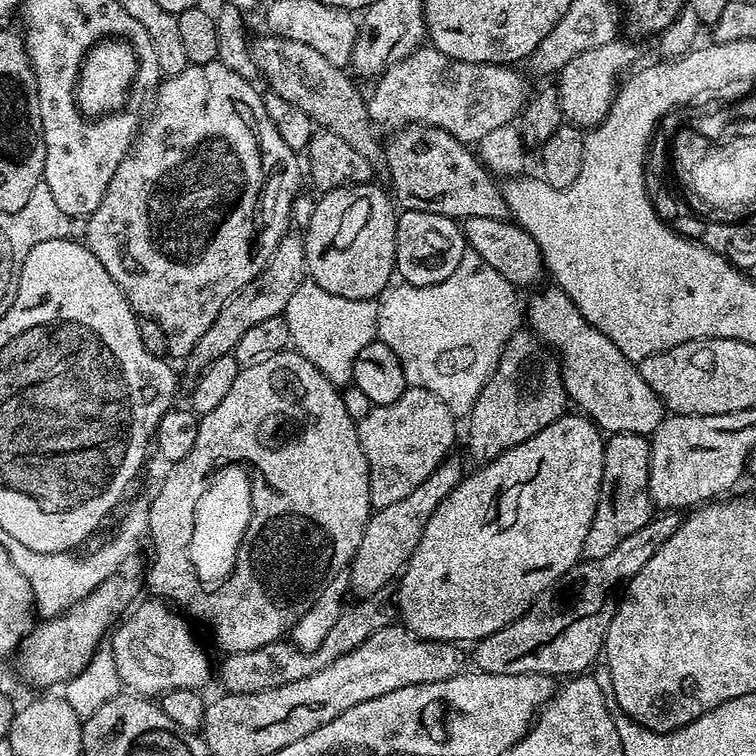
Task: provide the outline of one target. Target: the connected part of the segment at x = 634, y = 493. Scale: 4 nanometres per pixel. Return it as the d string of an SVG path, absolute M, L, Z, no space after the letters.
M613 432L604 441L604 469L602 470L602 486L598 506L594 510L594 522L590 522L590 534L586 534L584 543L584 560L606 558L610 550L614 550L622 542L622 538L630 538L634 530L642 530L652 520L654 505L648 489L650 482L650 450L649 437L630 434L629 432Z

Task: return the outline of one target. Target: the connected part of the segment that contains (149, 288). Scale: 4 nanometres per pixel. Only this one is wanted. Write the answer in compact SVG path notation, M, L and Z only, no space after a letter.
M219 59L211 60L208 64L189 64L188 68L182 70L182 74L174 74L173 76L161 79L160 82L160 89L156 92L156 109L153 110L152 117L145 124L143 121L139 125L130 154L124 156L118 168L114 170L114 176L110 178L110 186L106 186L106 194L102 194L102 202L98 202L98 210L94 210L91 216L87 217L88 237L86 237L86 243L88 249L94 254L94 258L98 258L98 262L102 262L106 274L110 274L110 278L114 278L114 282L122 290L122 294L128 300L128 305L131 306L137 317L153 320L158 322L158 326L162 326L162 330L166 334L166 342L168 343L167 355L169 357L180 356L180 358L186 358L194 350L194 342L198 342L198 338L202 338L202 334L206 334L206 330L210 330L210 322L214 322L214 318L218 318L218 310L222 310L222 306L235 292L242 290L242 286L246 286L246 282L250 282L268 265L268 259L272 257L274 250L278 250L278 242L282 242L282 238L290 230L290 225L292 224L292 204L301 191L300 172L302 176L302 160L294 150L290 150L290 146L286 146L286 142L282 142L282 134L278 134L274 122L270 122L270 114L266 114L266 106L264 105L261 89L256 89L257 85L253 81L242 78L242 74L234 74L234 70L230 70L225 64L221 64Z

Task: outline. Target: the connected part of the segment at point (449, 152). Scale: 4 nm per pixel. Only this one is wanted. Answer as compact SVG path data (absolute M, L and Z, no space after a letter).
M404 126L395 134L392 141L387 141L385 154L392 175L390 192L401 209L453 218L509 219L501 185L467 143L452 137L446 130L433 127Z

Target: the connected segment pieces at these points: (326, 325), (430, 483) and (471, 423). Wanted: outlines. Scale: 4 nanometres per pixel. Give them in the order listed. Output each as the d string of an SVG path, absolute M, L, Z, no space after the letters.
M305 280L287 303L284 320L293 349L326 374L329 381L342 386L352 379L353 362L359 351L374 340L377 330L377 310L373 300L341 298Z
M455 458L443 460L436 468L434 474L430 474L430 478L426 478L426 482L422 482L422 486L416 487L411 494L406 494L406 498L401 498L398 502L393 502L391 506L385 508L377 508L372 515L368 517L368 525L364 528L362 534L362 542L358 546L358 550L354 554L350 567L347 569L348 583L353 593L360 598L372 598L380 592L388 583L395 581L397 577L403 573L408 567L408 560L414 554L414 550L418 546L418 542L422 538L422 530L426 526L426 522L430 522L430 514L434 514L434 510L442 502L442 498L446 494L450 494L450 490L454 490L454 486L458 486L458 482L464 479L466 468L463 468Z
M518 330L504 348L500 356L498 366L494 374L486 382L482 394L474 402L472 411L466 417L468 423L468 452L476 459L476 462L487 462L501 456L506 450L526 442L526 438L534 438L550 422L565 415L570 401L559 371L552 370L552 373L537 386L536 392L516 392L516 371L528 360L528 355L535 350L537 341L533 333L528 330Z

